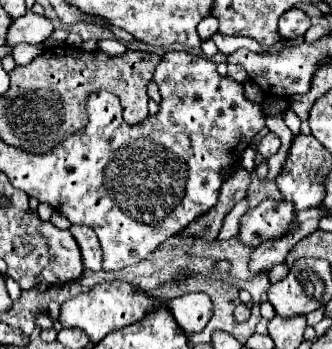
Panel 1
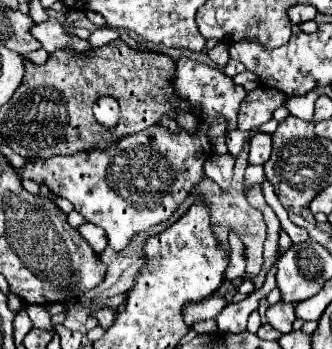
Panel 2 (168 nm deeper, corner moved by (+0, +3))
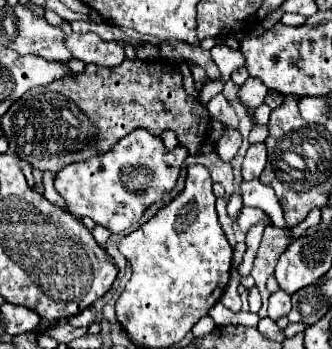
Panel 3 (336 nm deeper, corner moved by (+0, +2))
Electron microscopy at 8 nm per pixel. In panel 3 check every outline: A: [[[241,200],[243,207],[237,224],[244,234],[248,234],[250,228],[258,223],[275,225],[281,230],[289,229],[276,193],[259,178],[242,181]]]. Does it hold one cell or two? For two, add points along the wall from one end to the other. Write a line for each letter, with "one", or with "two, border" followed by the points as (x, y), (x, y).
A: two, border (243, 206), (248, 205), (262, 209), (271, 218), (273, 224)

